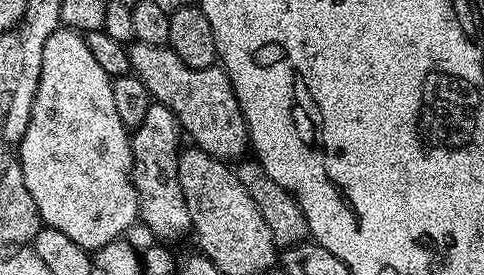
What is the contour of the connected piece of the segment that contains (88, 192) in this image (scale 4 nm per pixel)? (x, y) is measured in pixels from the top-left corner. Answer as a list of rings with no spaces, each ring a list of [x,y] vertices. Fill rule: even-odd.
[[[65,27],[53,32],[52,37],[46,42],[46,50],[42,50],[42,74],[34,98],[34,110],[30,114],[30,126],[26,126],[26,134],[18,145],[18,155],[26,182],[26,190],[30,190],[30,198],[34,198],[34,206],[38,206],[41,221],[47,227],[62,230],[62,234],[66,234],[66,238],[71,238],[73,242],[78,242],[78,246],[89,250],[98,250],[110,242],[121,239],[125,235],[124,231],[138,220],[136,187],[132,181],[132,141],[129,129],[124,127],[122,118],[118,118],[118,109],[114,107],[112,82],[113,77],[108,76],[106,70],[102,70],[102,66],[98,66],[94,54],[90,54],[90,48],[86,46],[81,33]]]

